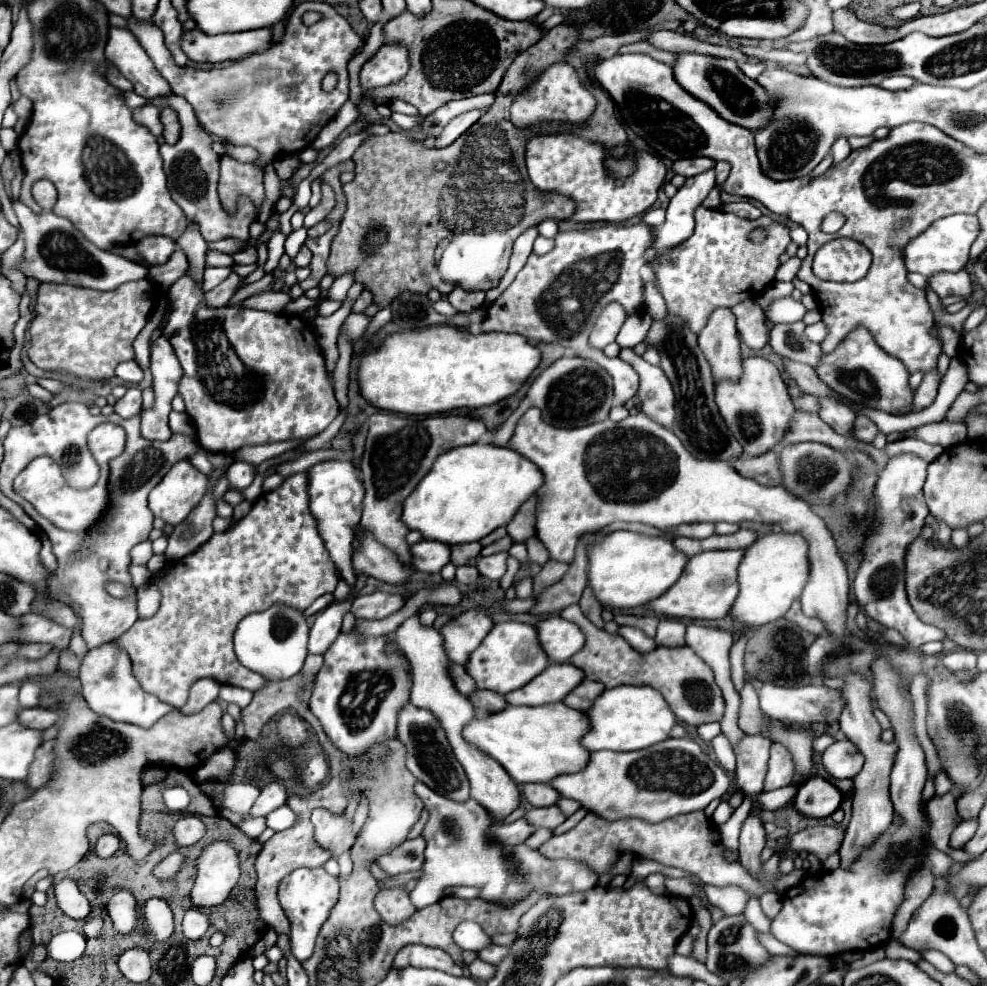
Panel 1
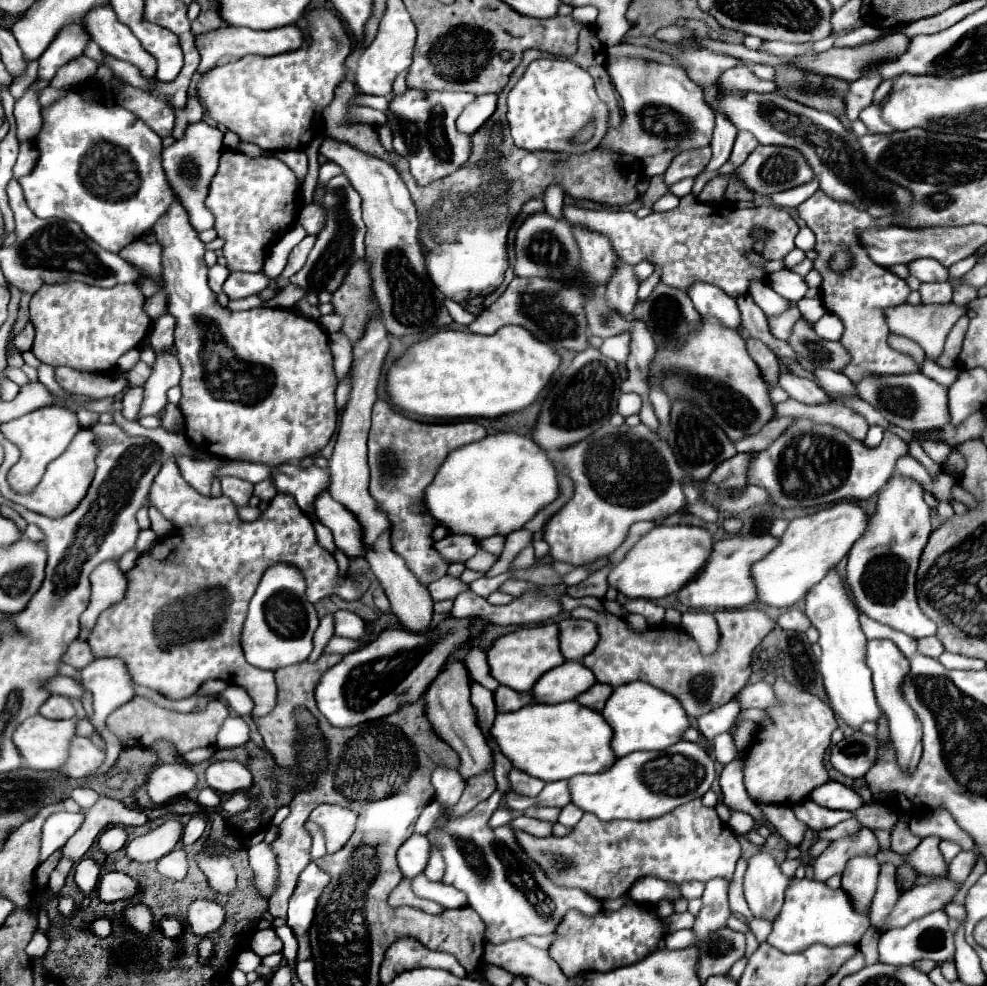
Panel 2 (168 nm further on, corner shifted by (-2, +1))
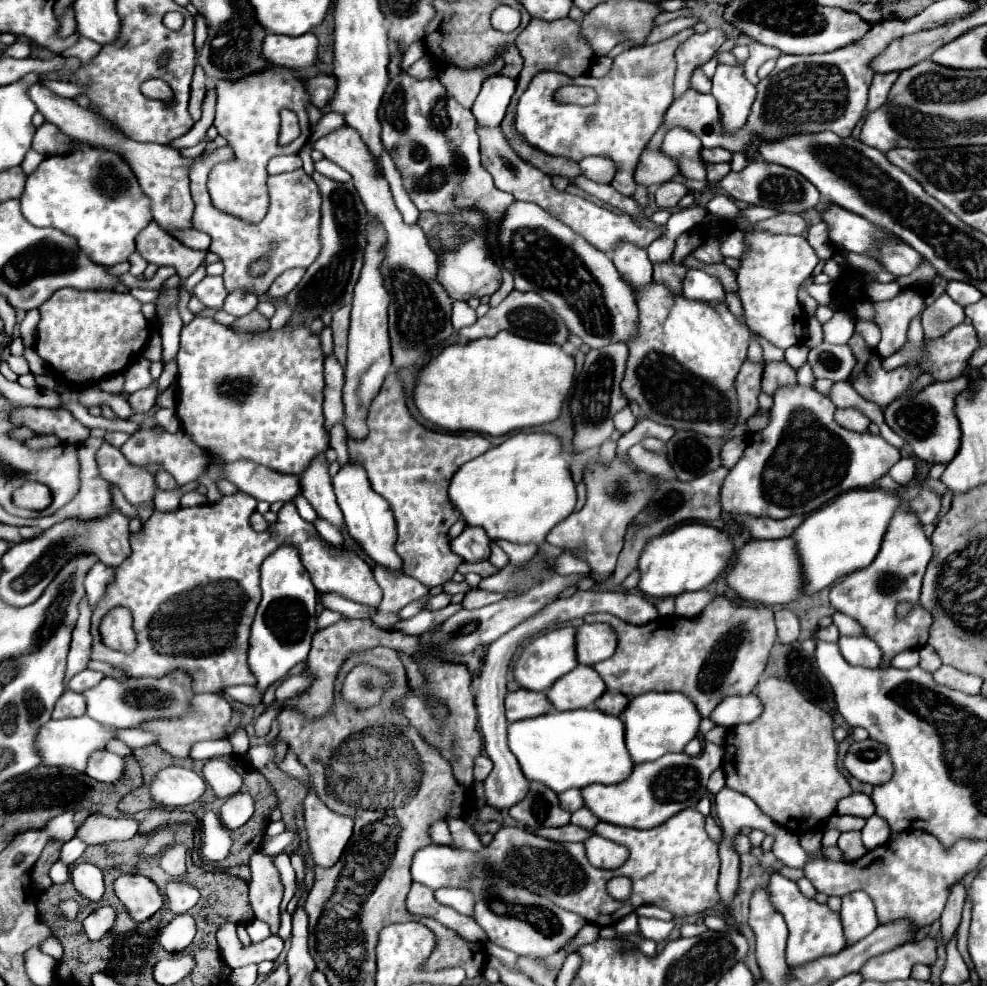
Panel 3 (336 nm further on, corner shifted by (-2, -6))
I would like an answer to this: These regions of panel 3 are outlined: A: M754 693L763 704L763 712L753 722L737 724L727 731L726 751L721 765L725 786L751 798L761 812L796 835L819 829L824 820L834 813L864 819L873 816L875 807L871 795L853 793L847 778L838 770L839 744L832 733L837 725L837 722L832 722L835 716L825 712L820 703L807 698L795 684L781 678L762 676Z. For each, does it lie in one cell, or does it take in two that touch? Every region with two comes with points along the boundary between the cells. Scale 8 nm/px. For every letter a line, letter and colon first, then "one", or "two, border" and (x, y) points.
A: two, border (853, 793), (846, 795), (836, 804), (835, 812)

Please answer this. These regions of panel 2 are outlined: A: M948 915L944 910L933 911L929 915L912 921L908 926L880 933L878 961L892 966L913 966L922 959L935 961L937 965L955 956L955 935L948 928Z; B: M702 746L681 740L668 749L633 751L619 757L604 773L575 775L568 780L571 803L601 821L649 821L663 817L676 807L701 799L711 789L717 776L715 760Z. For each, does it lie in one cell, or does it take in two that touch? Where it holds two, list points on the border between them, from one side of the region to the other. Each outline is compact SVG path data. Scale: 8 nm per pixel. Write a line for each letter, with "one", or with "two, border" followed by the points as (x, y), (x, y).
A: one
B: one

